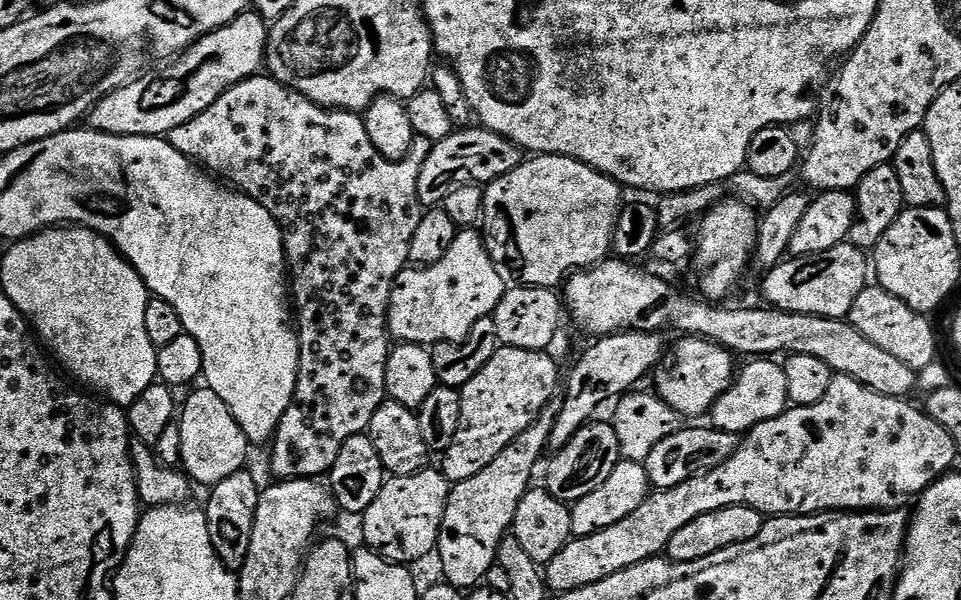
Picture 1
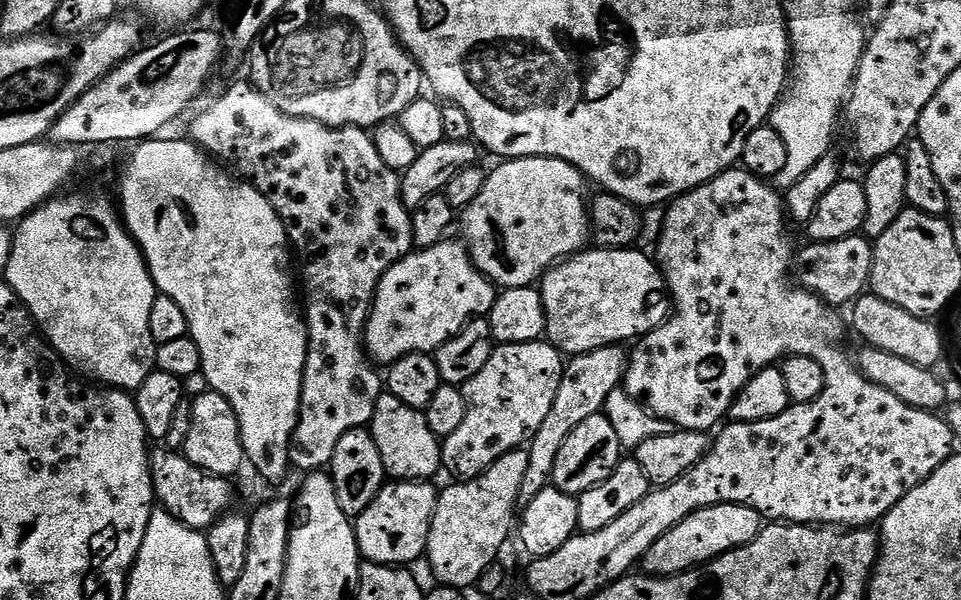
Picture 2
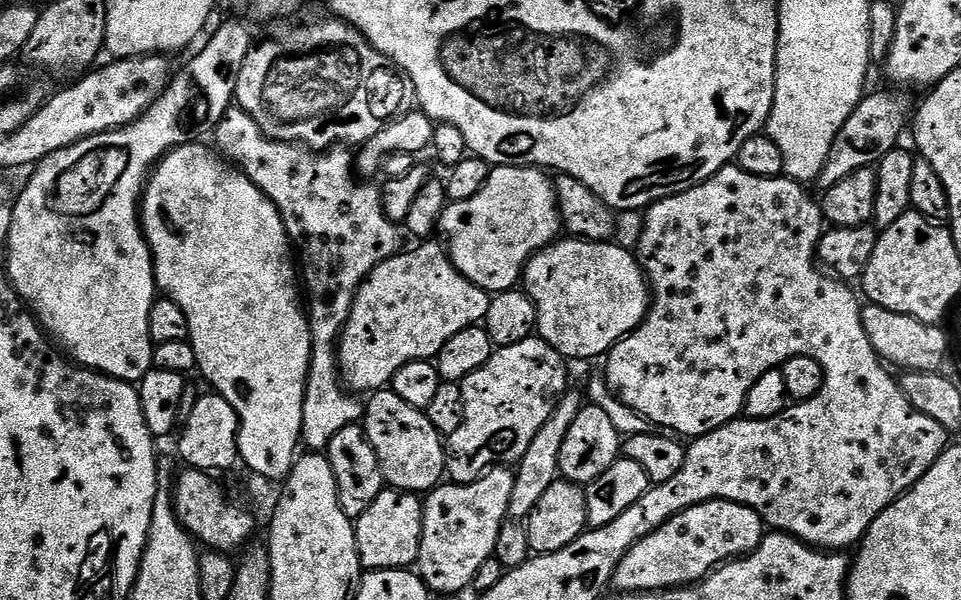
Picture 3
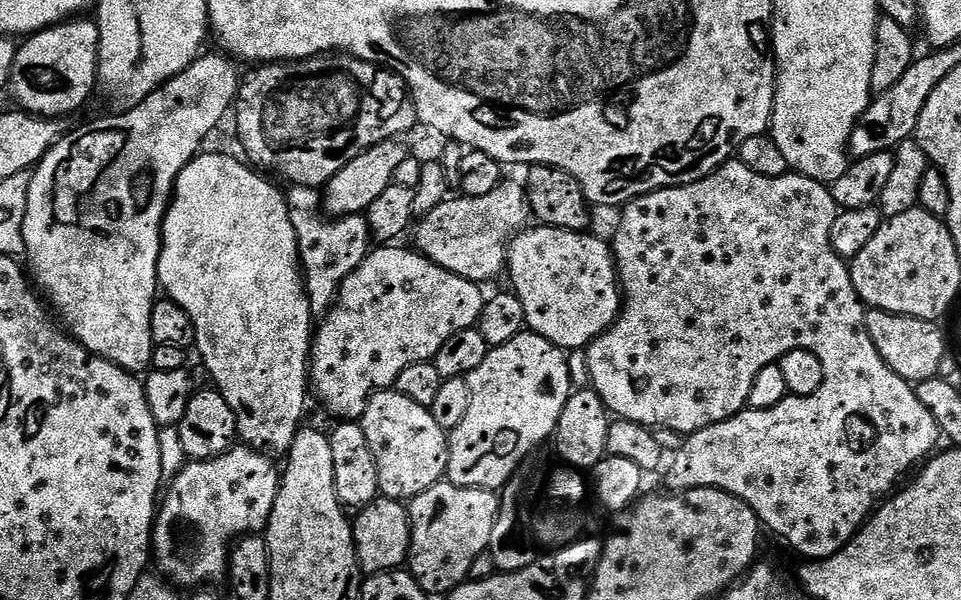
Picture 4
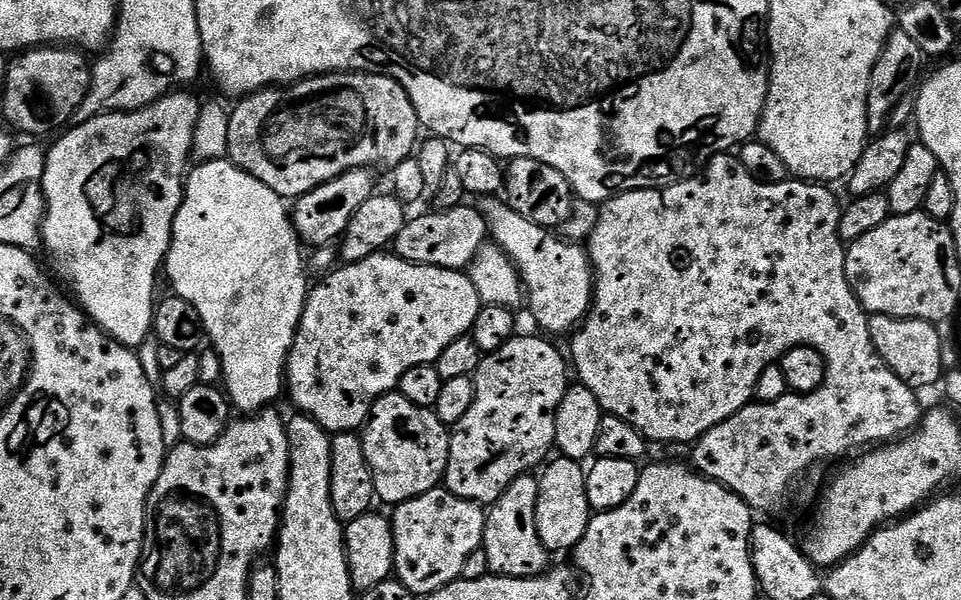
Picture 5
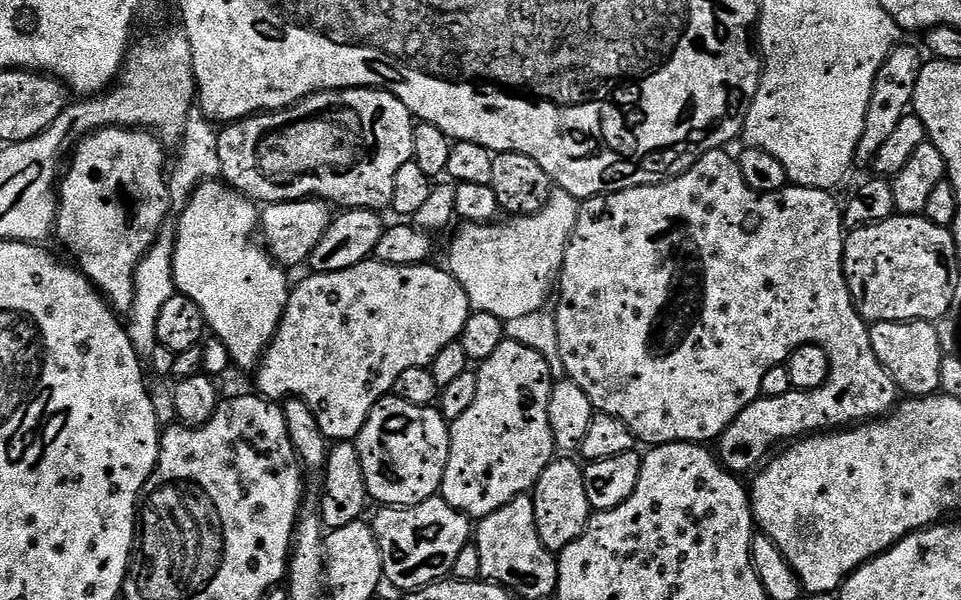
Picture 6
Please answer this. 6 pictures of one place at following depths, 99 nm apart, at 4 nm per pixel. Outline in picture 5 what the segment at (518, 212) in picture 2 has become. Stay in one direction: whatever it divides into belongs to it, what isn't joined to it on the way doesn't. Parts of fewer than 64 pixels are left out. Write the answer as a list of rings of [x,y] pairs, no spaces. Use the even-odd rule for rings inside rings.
[[[459,206],[443,211],[429,210],[425,216],[416,216],[409,219],[396,238],[394,245],[395,255],[401,256],[406,262],[414,262],[422,266],[438,266],[439,268],[454,268],[464,270],[469,267],[472,260],[479,254],[489,239],[487,222],[483,220],[475,207]]]

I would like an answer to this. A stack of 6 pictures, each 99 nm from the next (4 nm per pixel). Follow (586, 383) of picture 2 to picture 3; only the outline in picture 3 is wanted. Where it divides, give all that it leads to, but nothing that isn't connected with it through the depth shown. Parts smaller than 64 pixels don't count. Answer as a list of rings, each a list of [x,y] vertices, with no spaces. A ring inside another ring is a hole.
[[[569,390],[560,397],[550,418],[546,418],[542,430],[534,434],[534,442],[526,446],[526,454],[522,454],[519,464],[515,465],[514,490],[510,490],[510,506],[506,506],[506,518],[502,522],[502,530],[498,530],[496,543],[495,559],[501,560],[505,569],[522,566],[533,555],[528,516],[534,510],[534,506],[538,506],[542,494],[546,494],[546,490],[550,490],[552,483],[559,477],[558,454],[562,454],[562,442],[566,438],[566,430],[570,430],[570,422],[578,418],[578,410],[586,403],[581,393],[580,396],[575,390]]]

